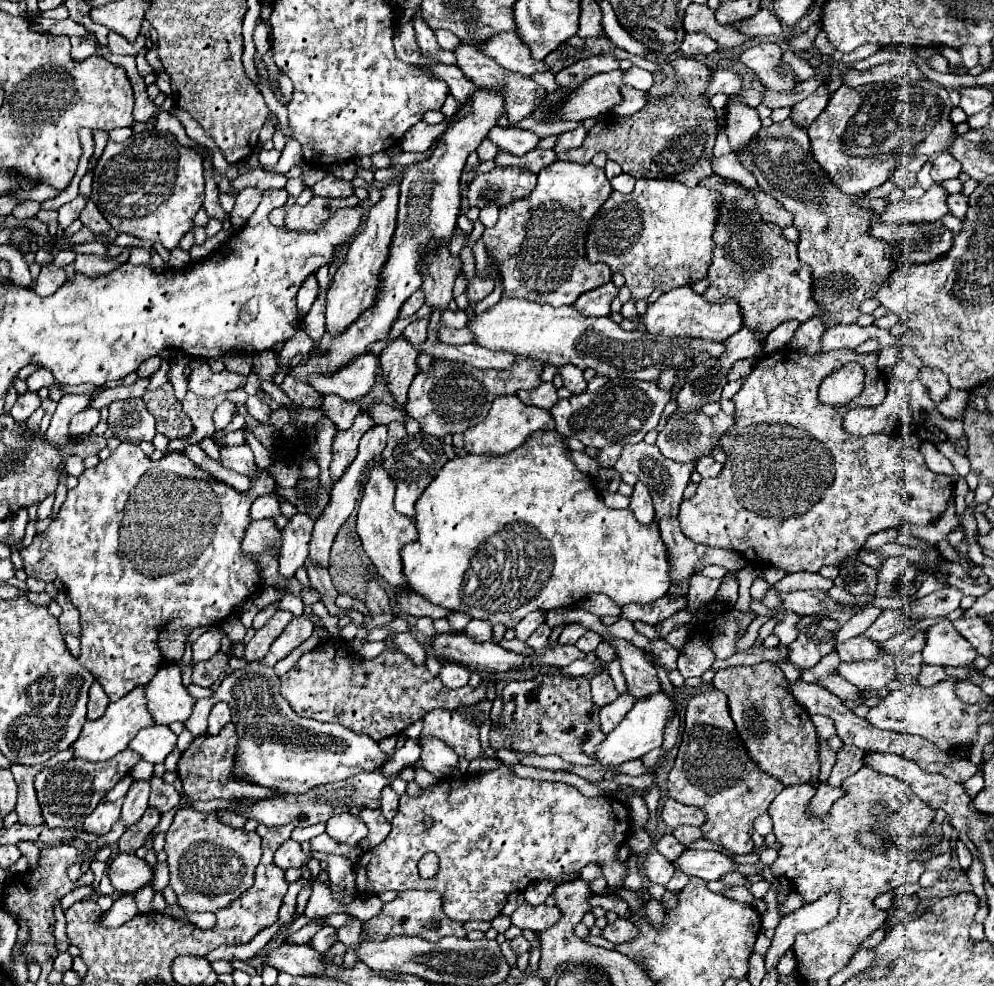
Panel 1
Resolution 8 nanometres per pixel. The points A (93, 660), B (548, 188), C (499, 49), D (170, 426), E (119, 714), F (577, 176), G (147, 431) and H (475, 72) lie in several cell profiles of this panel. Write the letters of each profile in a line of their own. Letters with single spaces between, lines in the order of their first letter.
A
B F
C
D
E
G
H

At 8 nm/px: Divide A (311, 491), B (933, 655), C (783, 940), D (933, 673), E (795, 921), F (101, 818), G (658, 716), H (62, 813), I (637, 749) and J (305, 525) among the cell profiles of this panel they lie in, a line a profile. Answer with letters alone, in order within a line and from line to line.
A
B
C E
D
F
G I
H
J

